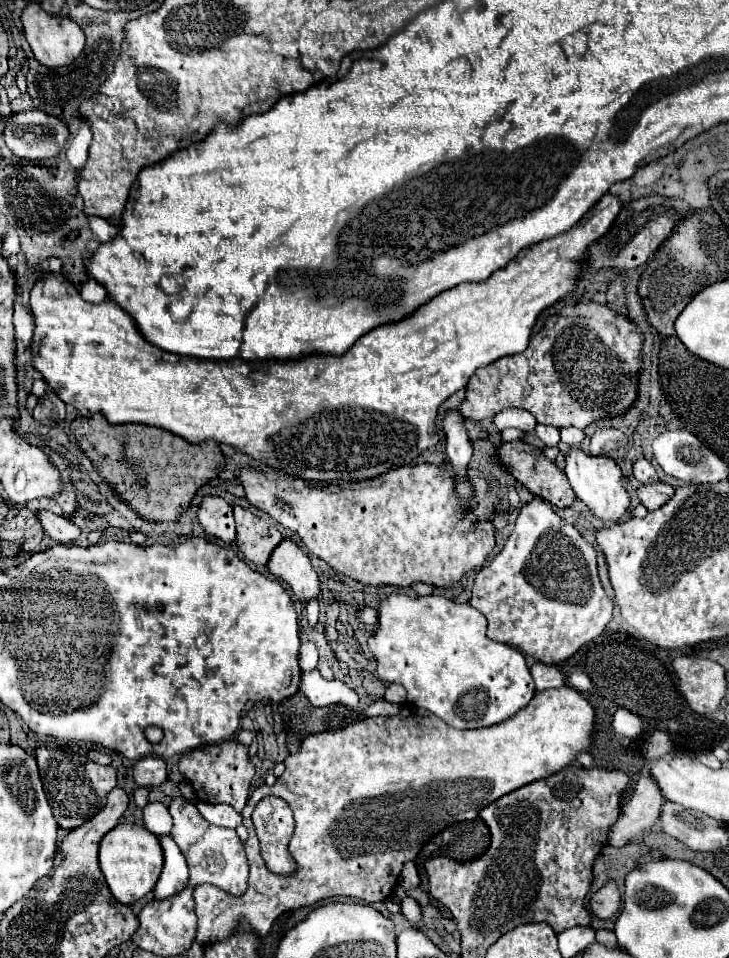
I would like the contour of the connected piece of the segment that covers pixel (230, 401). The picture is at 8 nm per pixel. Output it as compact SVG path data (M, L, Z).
M607 193L603 195L577 223L577 227L573 227L573 231L569 233L561 233L553 239L541 241L533 247L525 247L517 253L515 259L511 259L505 269L495 271L489 279L479 281L479 283L463 283L457 285L441 295L437 295L433 301L425 303L423 307L419 307L417 313L413 313L411 317L407 317L401 323L391 323L385 327L377 327L373 331L369 331L369 335L363 335L347 353L343 353L341 357L307 357L301 361L287 361L287 363L263 363L263 365L249 365L243 363L239 359L233 361L199 361L195 357L179 357L175 353L167 353L161 351L159 347L155 347L153 343L149 343L139 327L135 325L135 321L127 315L127 311L123 311L117 303L113 301L105 301L101 305L93 305L87 303L77 287L61 273L61 271L43 271L39 273L33 289L31 289L31 309L33 309L33 317L35 317L35 335L33 335L33 345L35 345L35 359L33 365L37 367L37 371L43 375L43 379L47 381L49 389L53 389L65 403L73 405L75 409L81 411L83 417L91 417L93 413L101 413L109 423L147 423L147 425L155 425L161 429L167 429L171 433L181 435L183 439L191 441L191 443L201 443L205 439L215 439L219 443L227 443L233 447L239 447L243 453L251 455L257 461L267 463L269 467L281 469L289 475L301 477L301 479L309 479L309 481L357 481L357 479L371 479L377 477L385 471L397 469L401 465L411 465L421 451L437 445L439 437L437 437L437 425L435 425L435 417L437 417L437 409L439 405L453 395L457 389L467 387L469 379L473 377L473 373L479 367L487 367L489 363L497 361L499 357L505 355L515 355L521 353L527 347L529 335L531 335L531 327L537 319L537 315L553 305L557 299L561 299L563 295L567 295L569 291L575 289L575 281L579 277L581 271L581 261L585 255L585 249L589 243L593 243L595 239L603 237L603 233L607 233L607 229L611 227L611 223L615 221L617 213L621 209L621 203L615 195Z

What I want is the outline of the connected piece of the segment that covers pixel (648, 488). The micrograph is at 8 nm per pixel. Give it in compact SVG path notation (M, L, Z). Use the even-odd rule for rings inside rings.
M663 481L653 483L653 485L641 485L641 487L637 489L639 501L641 501L649 511L659 509L661 505L665 505L665 503L673 497L673 493L675 493L675 487L669 485L669 483L663 483Z

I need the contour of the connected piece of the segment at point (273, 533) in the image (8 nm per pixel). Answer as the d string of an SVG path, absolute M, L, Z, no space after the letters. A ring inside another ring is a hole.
M235 505L233 511L237 523L237 549L243 553L245 559L253 561L255 565L265 565L283 535L277 531L277 527L269 529L269 521L253 515L241 505Z

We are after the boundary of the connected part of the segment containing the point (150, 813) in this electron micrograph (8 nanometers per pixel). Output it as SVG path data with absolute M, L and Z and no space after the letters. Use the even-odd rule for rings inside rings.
M155 801L155 803L147 803L143 807L143 821L145 821L145 827L155 833L155 835L161 835L161 833L169 833L171 831L171 815L167 811L167 805Z

